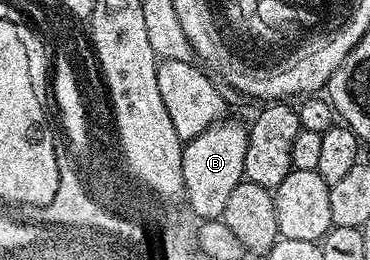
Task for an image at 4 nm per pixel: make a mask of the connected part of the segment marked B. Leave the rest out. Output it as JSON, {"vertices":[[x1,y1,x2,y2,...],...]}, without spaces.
{"vertices":[[232,117,215,123,205,133,186,140,183,148,183,190,191,205,190,214,200,220,218,219,223,214,229,193,244,182,243,166,247,148,248,124,238,123]]}

